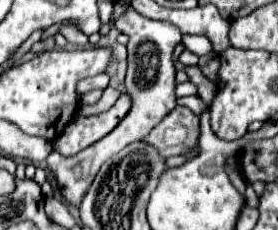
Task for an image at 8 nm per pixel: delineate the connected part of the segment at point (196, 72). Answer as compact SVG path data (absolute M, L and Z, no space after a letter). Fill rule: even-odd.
M183 66L183 70L189 74L189 80L197 86L197 94L205 100L205 104L211 102L211 96L215 96L215 84L197 68L197 66Z

